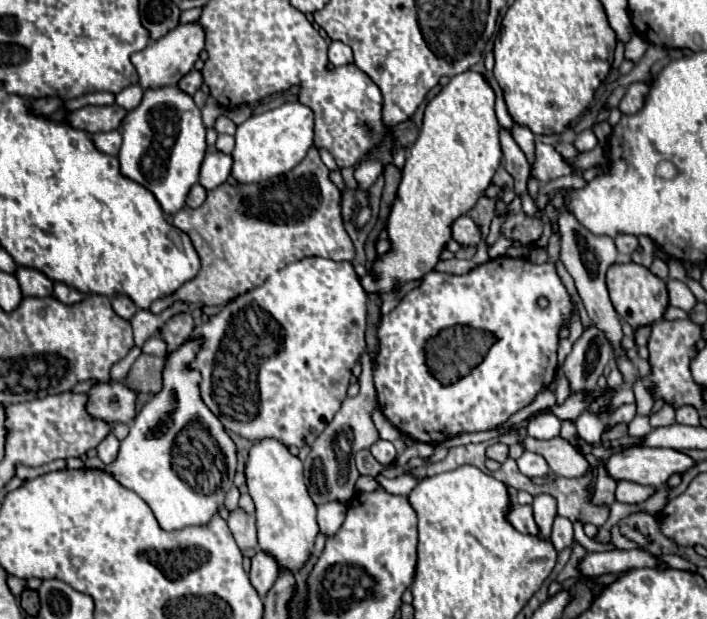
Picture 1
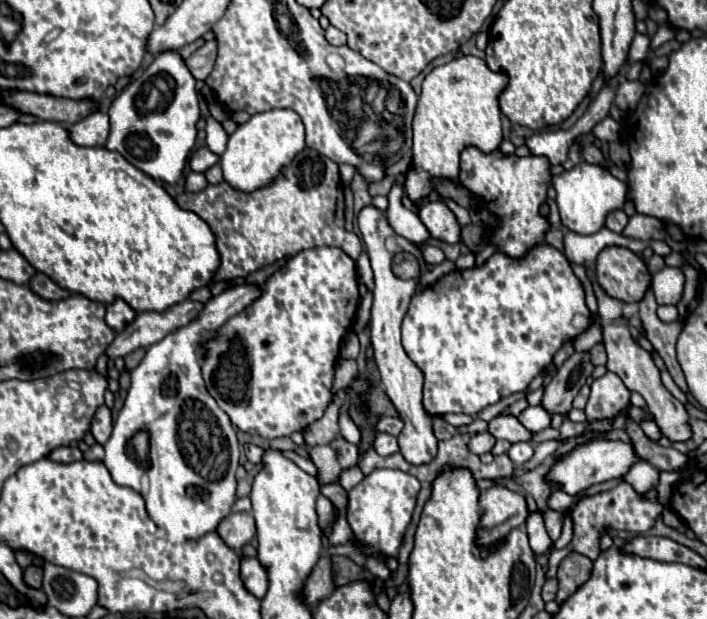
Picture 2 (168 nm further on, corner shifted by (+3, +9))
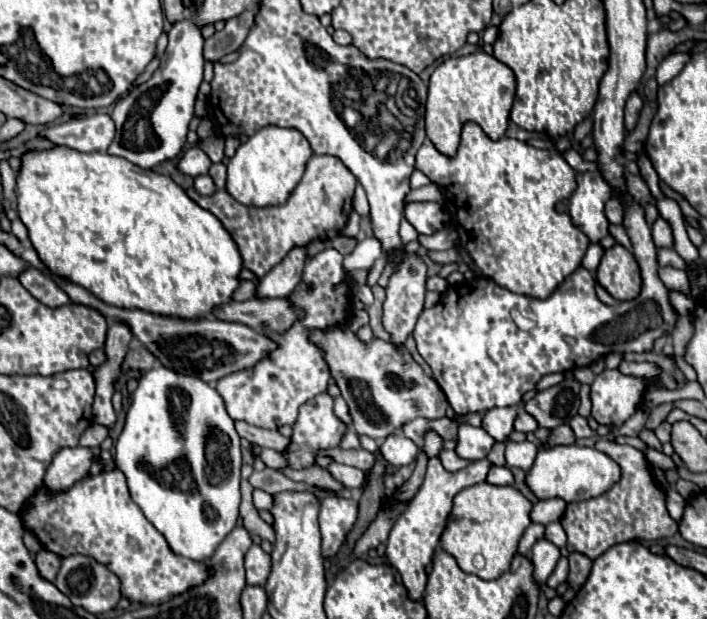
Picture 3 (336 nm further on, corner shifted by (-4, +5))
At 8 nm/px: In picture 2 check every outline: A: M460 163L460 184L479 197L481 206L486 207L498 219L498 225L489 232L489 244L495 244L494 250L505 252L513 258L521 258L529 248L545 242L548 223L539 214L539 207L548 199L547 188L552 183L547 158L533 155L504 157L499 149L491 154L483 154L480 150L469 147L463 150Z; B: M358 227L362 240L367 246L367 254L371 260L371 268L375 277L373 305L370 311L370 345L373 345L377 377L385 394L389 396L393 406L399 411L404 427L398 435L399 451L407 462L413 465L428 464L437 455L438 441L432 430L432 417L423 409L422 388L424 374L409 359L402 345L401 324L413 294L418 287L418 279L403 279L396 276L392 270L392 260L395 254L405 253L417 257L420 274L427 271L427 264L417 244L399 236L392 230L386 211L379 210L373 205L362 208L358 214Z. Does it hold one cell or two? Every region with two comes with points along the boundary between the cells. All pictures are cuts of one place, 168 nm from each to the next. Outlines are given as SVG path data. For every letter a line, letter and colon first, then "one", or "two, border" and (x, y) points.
A: one
B: one

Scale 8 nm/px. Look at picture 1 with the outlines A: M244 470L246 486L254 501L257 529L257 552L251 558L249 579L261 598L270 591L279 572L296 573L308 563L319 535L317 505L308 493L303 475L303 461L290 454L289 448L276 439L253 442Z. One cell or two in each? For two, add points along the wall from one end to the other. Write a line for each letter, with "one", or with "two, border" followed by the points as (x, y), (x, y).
A: two, border (257, 549), (268, 554), (275, 561), (279, 571)

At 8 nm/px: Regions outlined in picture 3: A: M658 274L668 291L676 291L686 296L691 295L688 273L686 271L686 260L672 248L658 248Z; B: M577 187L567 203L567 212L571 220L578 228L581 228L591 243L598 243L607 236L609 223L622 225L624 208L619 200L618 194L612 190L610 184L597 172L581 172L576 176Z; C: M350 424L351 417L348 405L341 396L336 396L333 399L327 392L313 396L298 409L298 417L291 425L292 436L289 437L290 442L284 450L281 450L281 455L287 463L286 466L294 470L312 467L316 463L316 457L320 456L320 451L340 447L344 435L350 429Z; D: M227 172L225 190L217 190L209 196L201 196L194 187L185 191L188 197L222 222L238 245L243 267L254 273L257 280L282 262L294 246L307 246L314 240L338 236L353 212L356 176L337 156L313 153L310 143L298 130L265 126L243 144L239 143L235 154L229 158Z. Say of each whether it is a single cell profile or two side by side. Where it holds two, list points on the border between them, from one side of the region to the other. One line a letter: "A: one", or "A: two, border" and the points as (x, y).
A: two, border (659, 267), (671, 265), (680, 268), (684, 272)
B: two, border (617, 196), (612, 196), (603, 205), (603, 213), (608, 223)
C: two, border (333, 399), (333, 411), (348, 425)
D: two, border (313, 153), (305, 164), (299, 182), (283, 203), (263, 207), (245, 205), (225, 190)

